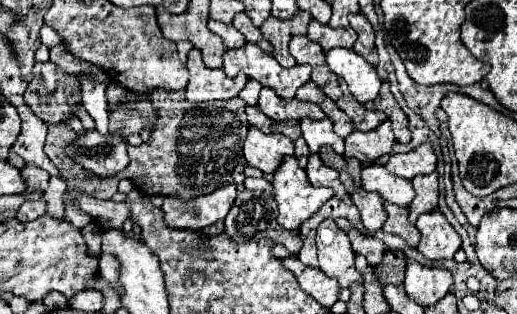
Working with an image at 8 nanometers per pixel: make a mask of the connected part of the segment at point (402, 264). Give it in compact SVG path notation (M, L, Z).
M385 251L383 261L375 267L375 275L381 285L401 285L405 277L407 259L401 251Z

